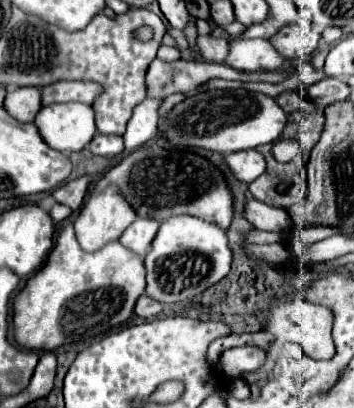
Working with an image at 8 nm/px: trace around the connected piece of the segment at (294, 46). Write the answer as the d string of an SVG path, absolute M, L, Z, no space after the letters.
M291 23L283 27L281 31L277 31L277 35L273 35L269 41L275 43L275 49L279 51L279 55L287 59L295 59L295 57L303 59L303 57L309 57L317 49L319 39L321 35L317 31Z

